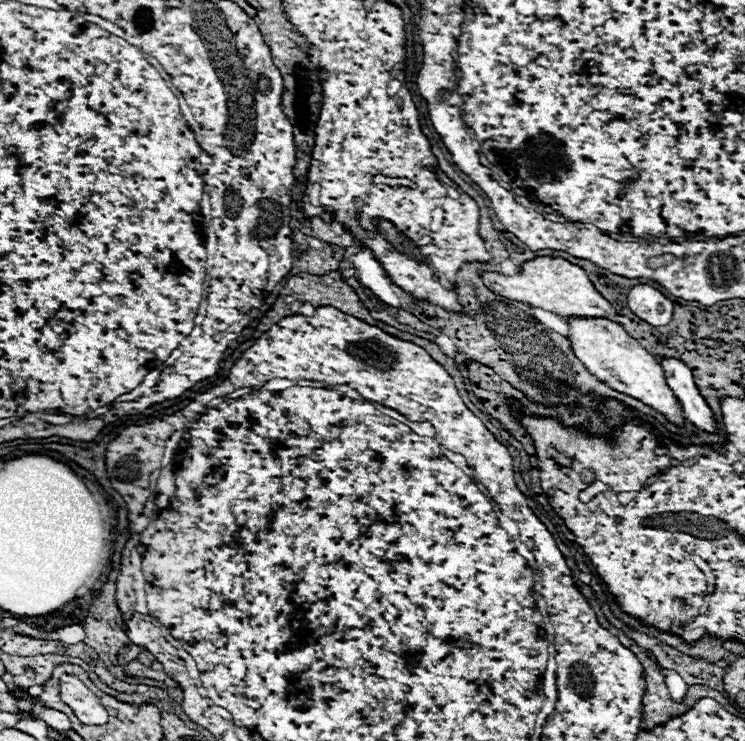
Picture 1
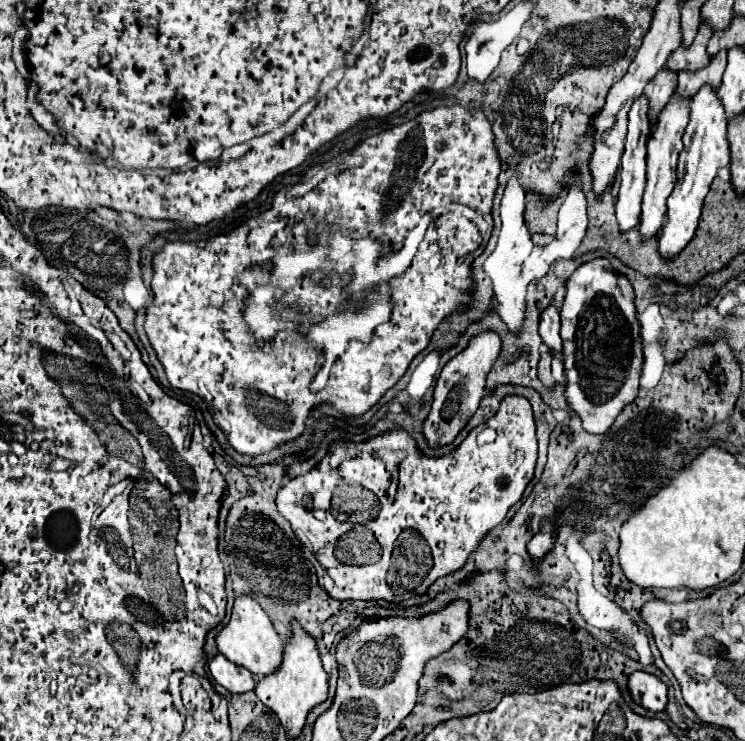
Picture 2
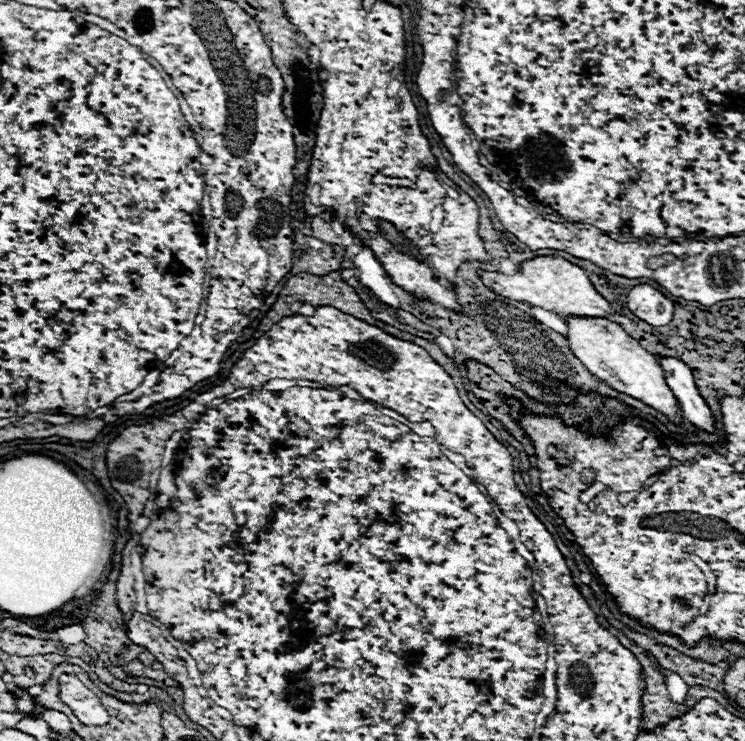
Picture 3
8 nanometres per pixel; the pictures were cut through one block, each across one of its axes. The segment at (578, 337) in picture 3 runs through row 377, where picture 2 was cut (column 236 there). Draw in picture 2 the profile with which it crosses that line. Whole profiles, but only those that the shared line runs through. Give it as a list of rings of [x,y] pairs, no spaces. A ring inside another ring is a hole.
[[[240,594],[234,600],[232,606],[232,618],[230,622],[218,632],[216,636],[216,644],[220,654],[224,654],[226,658],[230,658],[234,664],[248,668],[252,674],[256,676],[266,676],[272,670],[276,670],[276,666],[280,666],[282,662],[282,650],[284,650],[284,640],[280,638],[280,634],[274,630],[268,614],[260,608],[260,604],[248,596],[248,594]]]

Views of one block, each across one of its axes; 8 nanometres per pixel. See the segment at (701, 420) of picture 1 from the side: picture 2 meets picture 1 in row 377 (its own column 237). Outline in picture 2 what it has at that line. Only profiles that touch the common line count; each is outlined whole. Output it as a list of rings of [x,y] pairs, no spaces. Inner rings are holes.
[[[216,654],[212,658],[212,662],[208,664],[208,668],[210,668],[212,678],[220,686],[224,686],[226,690],[230,690],[230,692],[240,694],[240,692],[248,692],[248,690],[252,690],[256,686],[256,682],[252,680],[252,674],[248,670],[244,670],[242,666],[230,662],[222,654]]]

